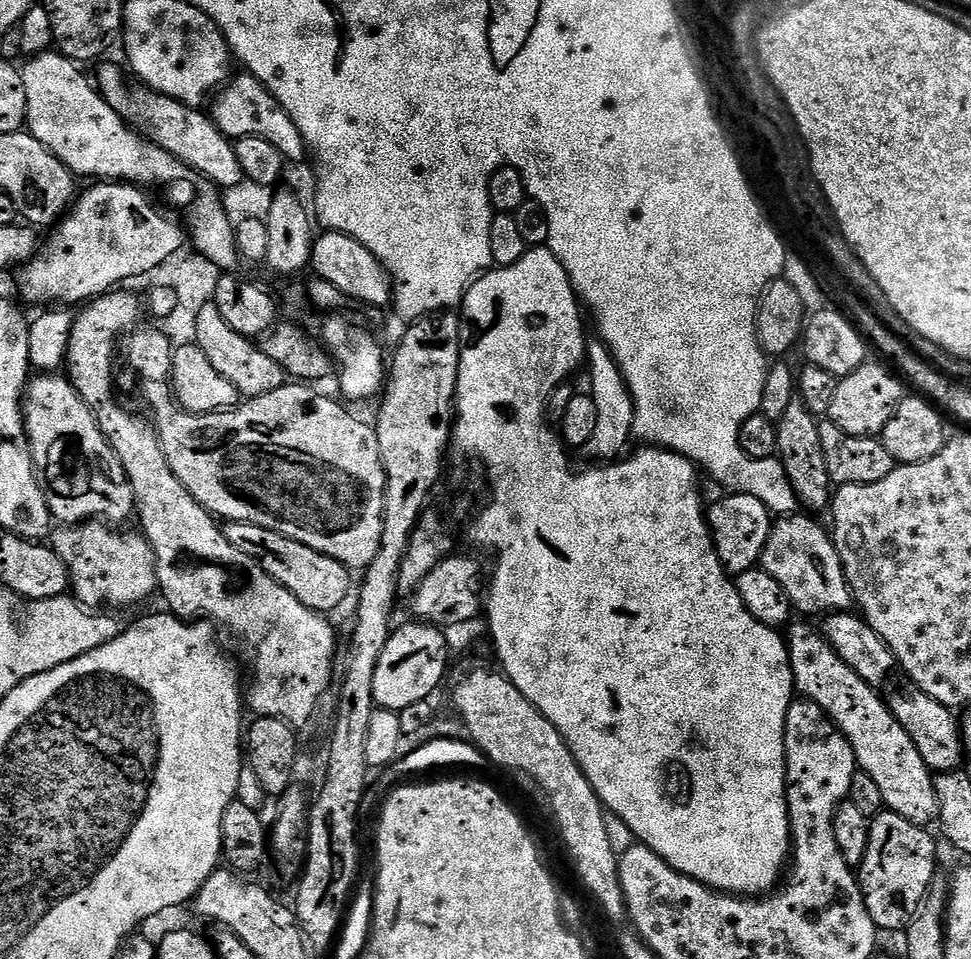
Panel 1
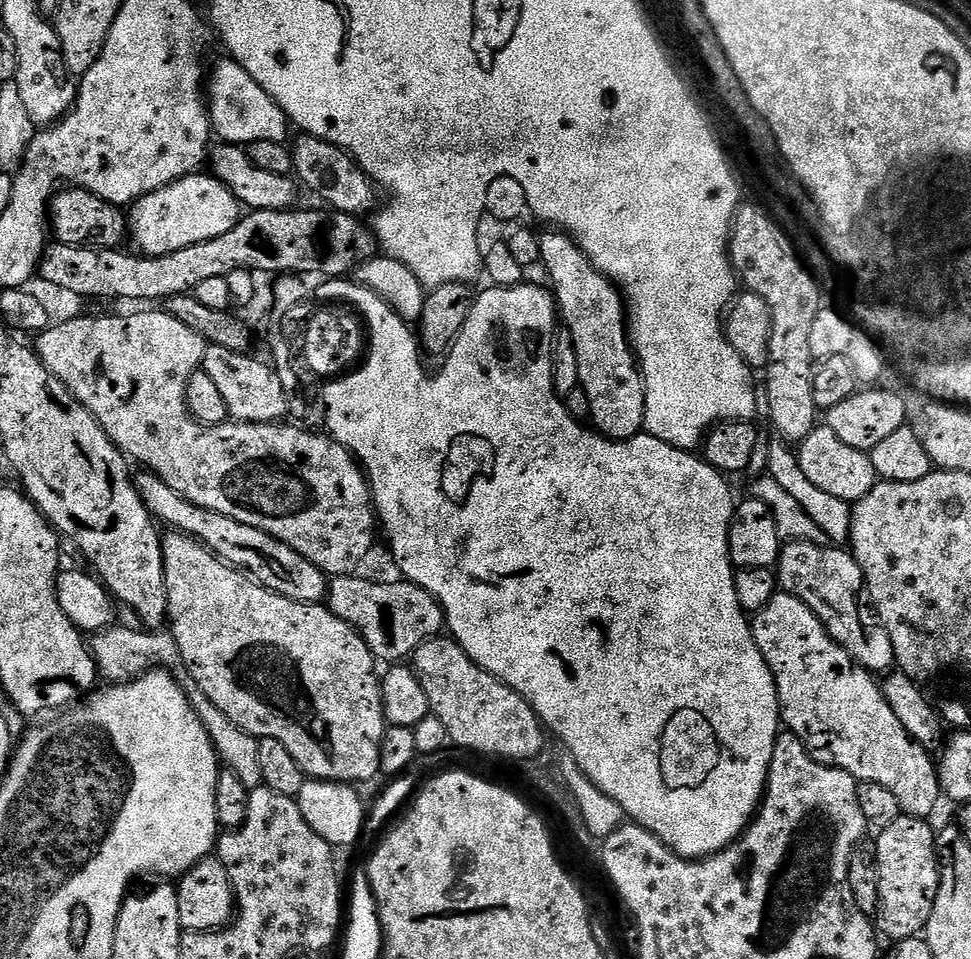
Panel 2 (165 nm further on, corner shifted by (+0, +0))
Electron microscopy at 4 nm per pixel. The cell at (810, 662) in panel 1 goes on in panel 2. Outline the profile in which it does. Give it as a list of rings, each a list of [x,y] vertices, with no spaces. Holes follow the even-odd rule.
[[[780,590],[761,612],[751,617],[754,642],[762,650],[762,658],[770,666],[776,679],[780,699],[780,718],[783,727],[794,733],[806,746],[806,750],[820,764],[846,770],[857,782],[869,780],[888,787],[898,797],[898,806],[905,816],[931,817],[931,812],[942,801],[937,765],[923,748],[898,722],[894,710],[886,702],[881,685],[875,684],[873,673],[860,667],[841,644],[832,641],[832,635],[798,597]]]

